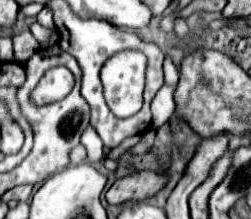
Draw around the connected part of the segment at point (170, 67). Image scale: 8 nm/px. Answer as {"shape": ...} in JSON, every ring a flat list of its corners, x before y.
{"shape":[[171,56,165,58,163,70,165,70,165,82,167,82,167,84,177,84,179,72,177,72,177,68,175,68,175,64,173,64,173,60,171,60]]}

